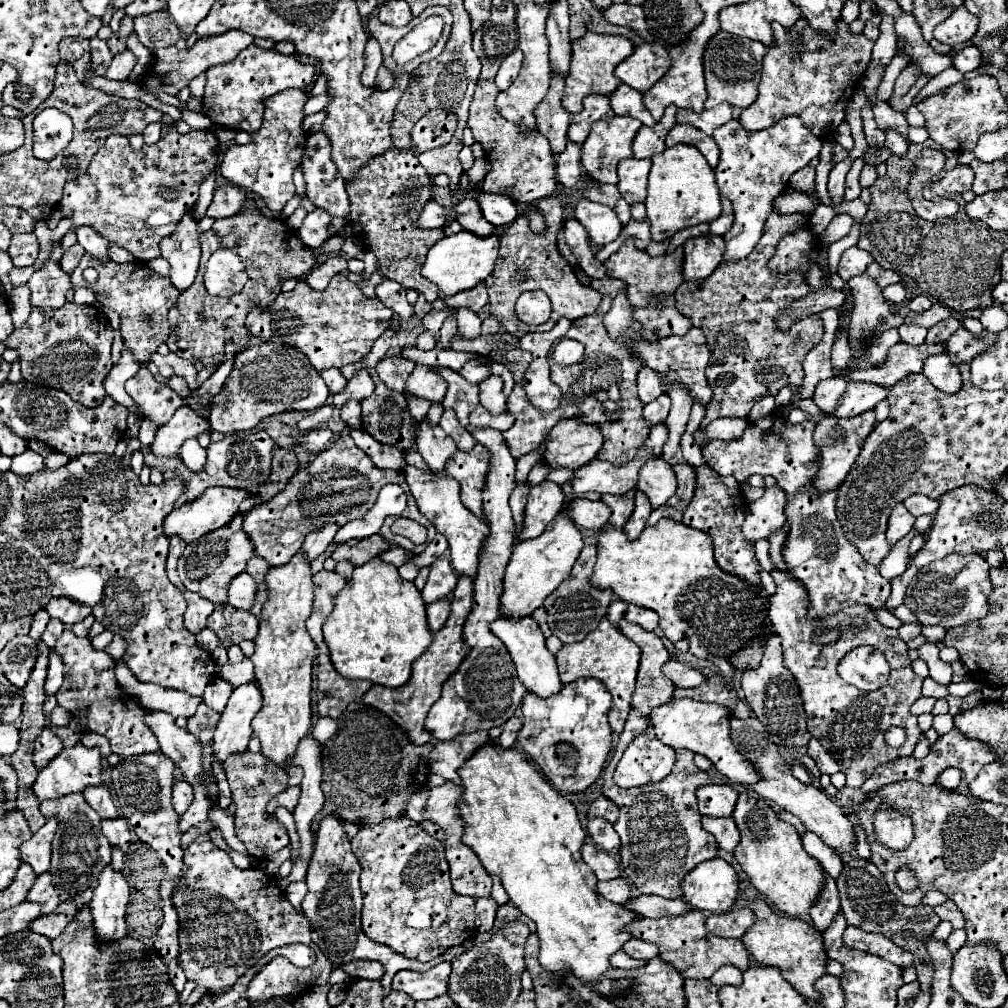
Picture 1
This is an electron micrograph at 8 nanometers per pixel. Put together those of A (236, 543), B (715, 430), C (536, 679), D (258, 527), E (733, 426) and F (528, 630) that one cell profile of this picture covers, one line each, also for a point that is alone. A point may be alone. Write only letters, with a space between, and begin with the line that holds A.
A
B E
C F
D

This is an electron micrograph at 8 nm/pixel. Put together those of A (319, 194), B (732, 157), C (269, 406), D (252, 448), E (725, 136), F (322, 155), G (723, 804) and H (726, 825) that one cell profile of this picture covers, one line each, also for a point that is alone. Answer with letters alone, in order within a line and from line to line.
A F
B E
C
D
G
H

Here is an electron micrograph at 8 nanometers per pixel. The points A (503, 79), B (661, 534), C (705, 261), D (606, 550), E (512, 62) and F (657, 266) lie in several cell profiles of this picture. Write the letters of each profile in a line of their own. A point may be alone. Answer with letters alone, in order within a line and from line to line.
A E
B D
C
F

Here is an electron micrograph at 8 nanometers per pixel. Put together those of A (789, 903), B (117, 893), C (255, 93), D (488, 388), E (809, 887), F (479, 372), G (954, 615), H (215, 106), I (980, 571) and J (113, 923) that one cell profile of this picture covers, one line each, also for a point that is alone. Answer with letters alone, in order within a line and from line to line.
A E
B J
C H
D
F
G I

